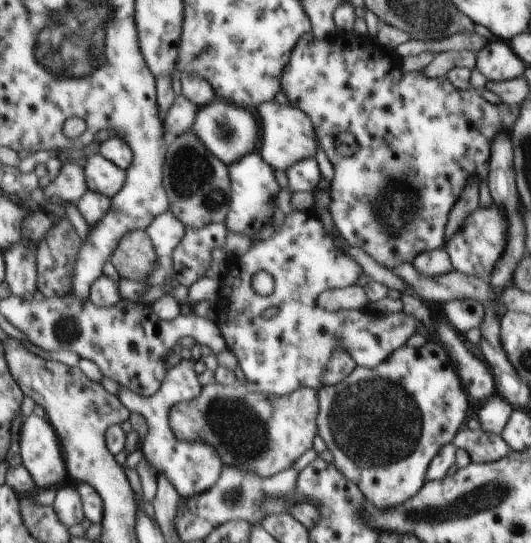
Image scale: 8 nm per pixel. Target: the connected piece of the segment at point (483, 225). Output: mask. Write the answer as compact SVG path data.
M493 205L488 209L475 209L460 226L460 229L445 243L453 269L469 276L484 277L494 269L507 244L507 221L499 209Z

